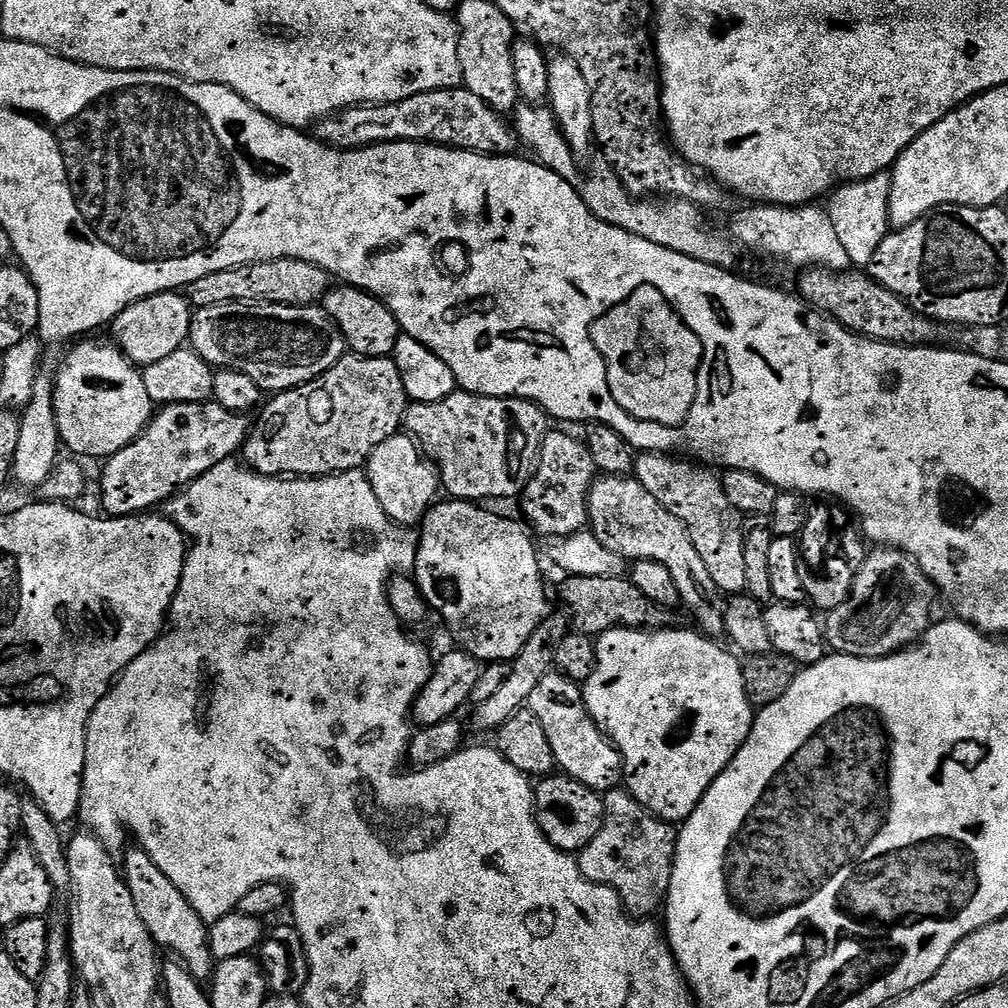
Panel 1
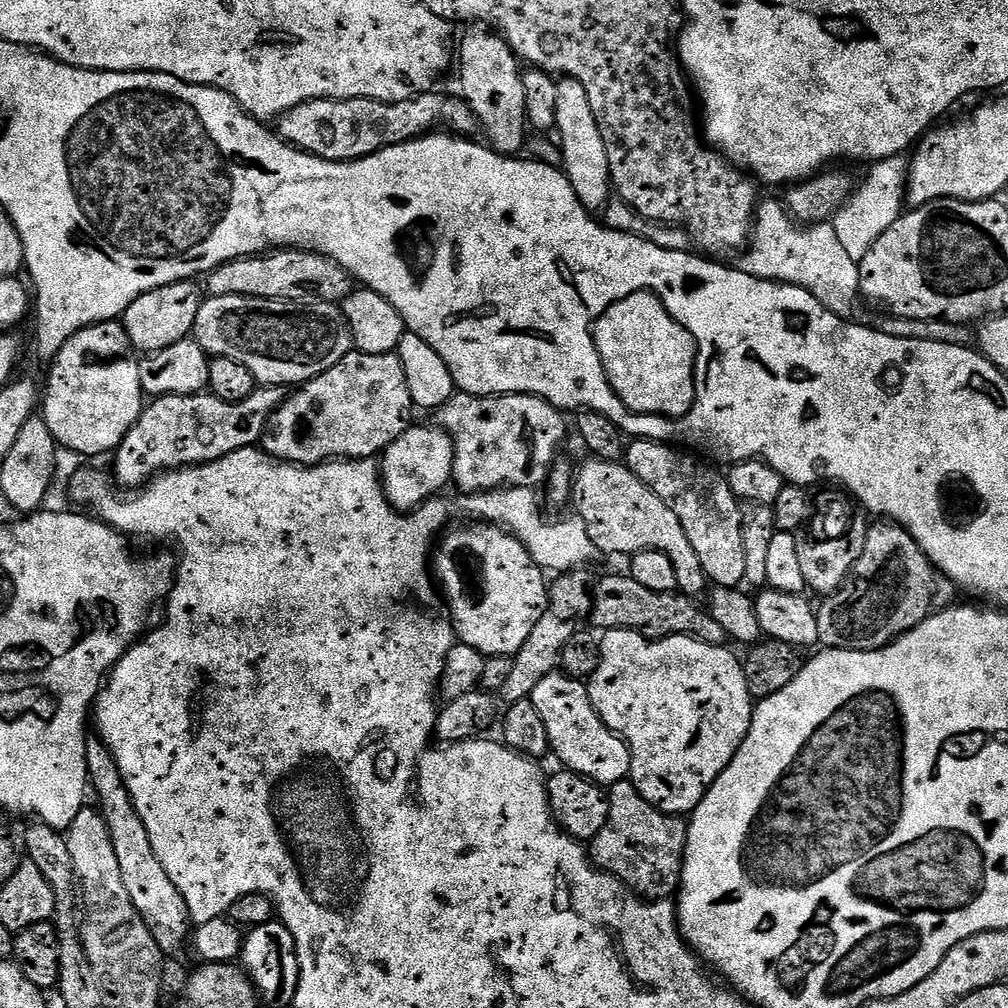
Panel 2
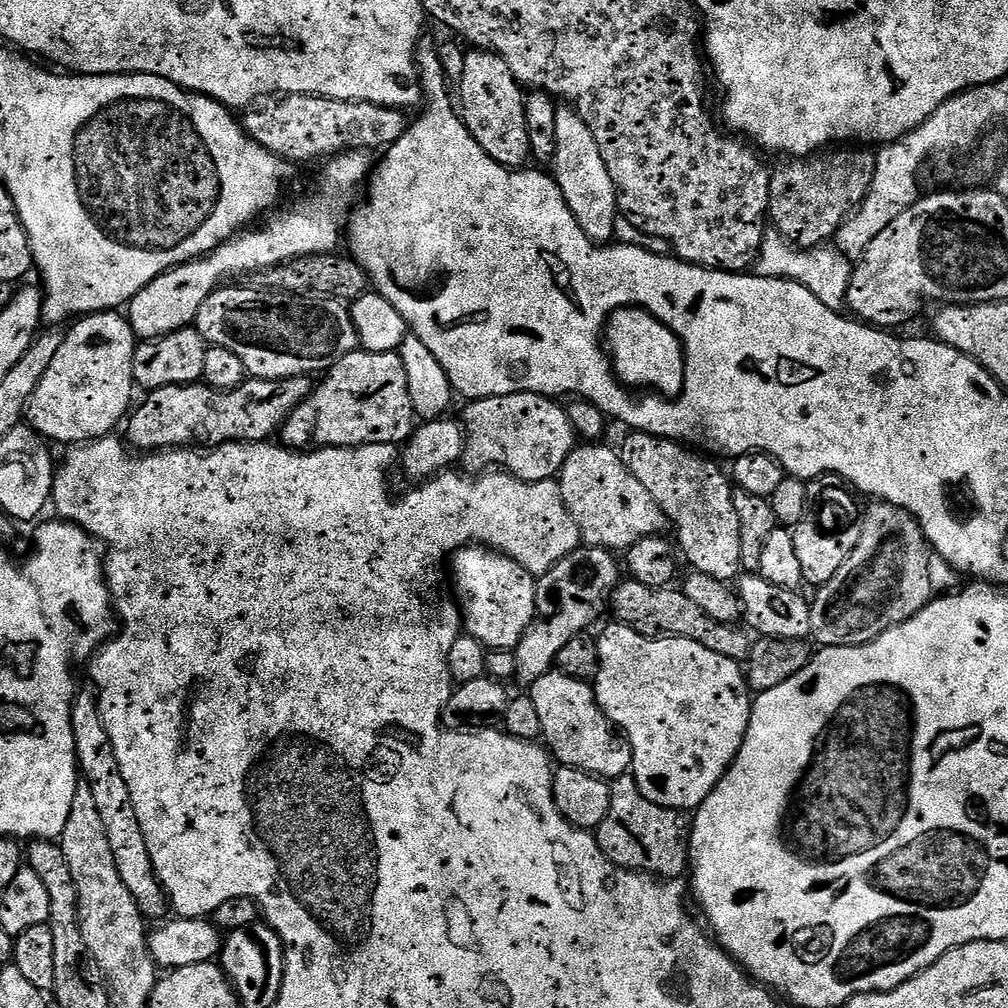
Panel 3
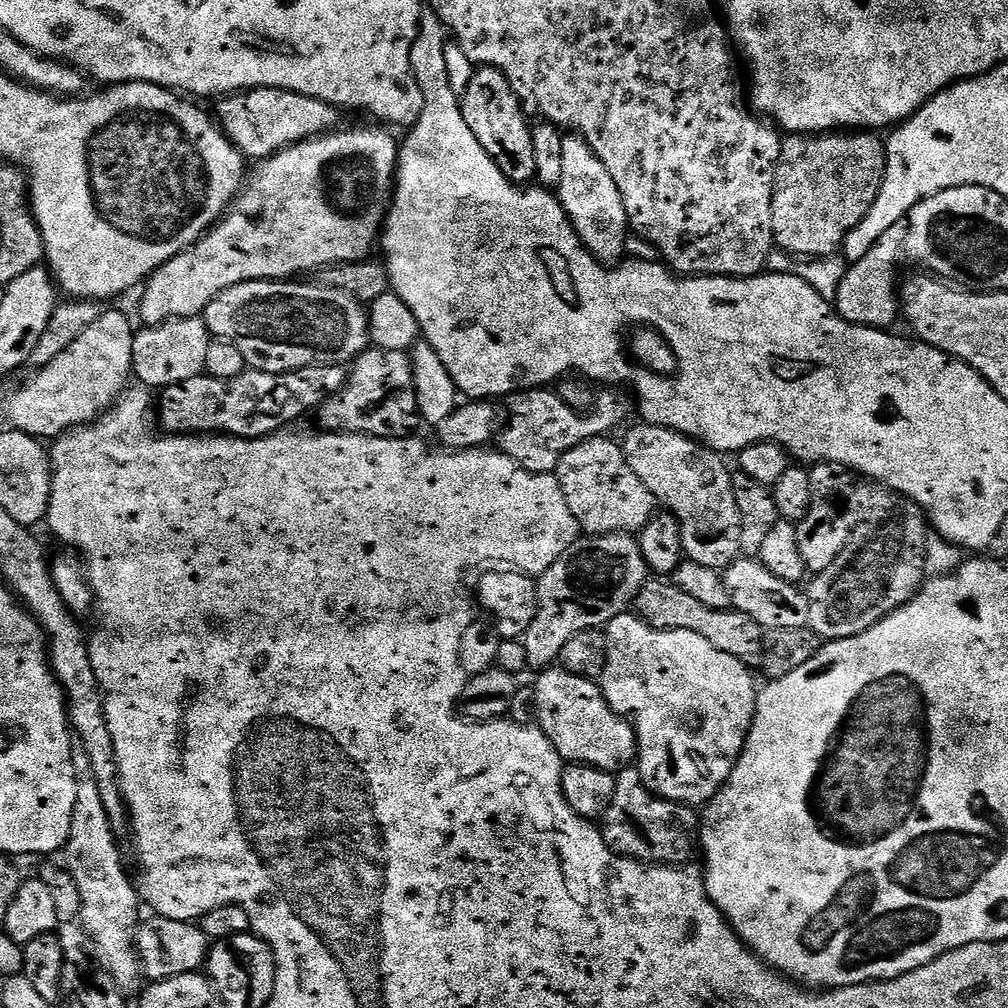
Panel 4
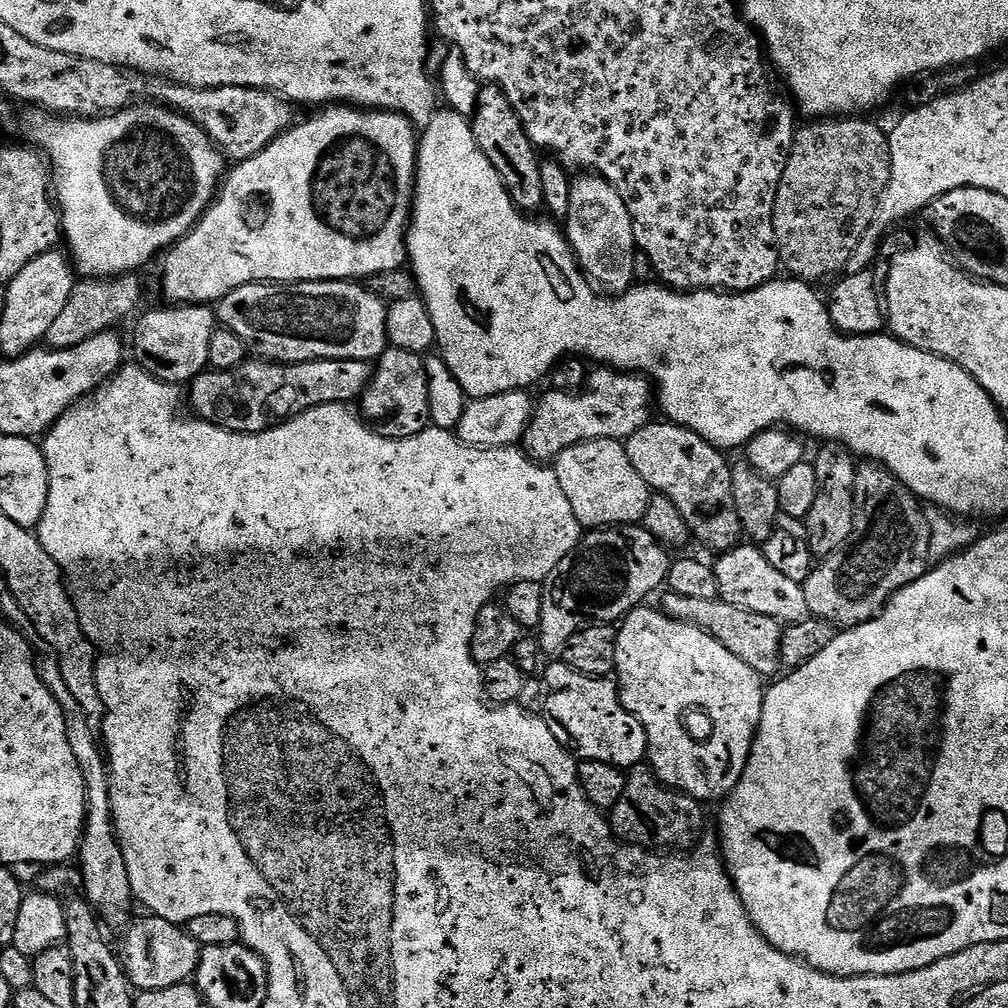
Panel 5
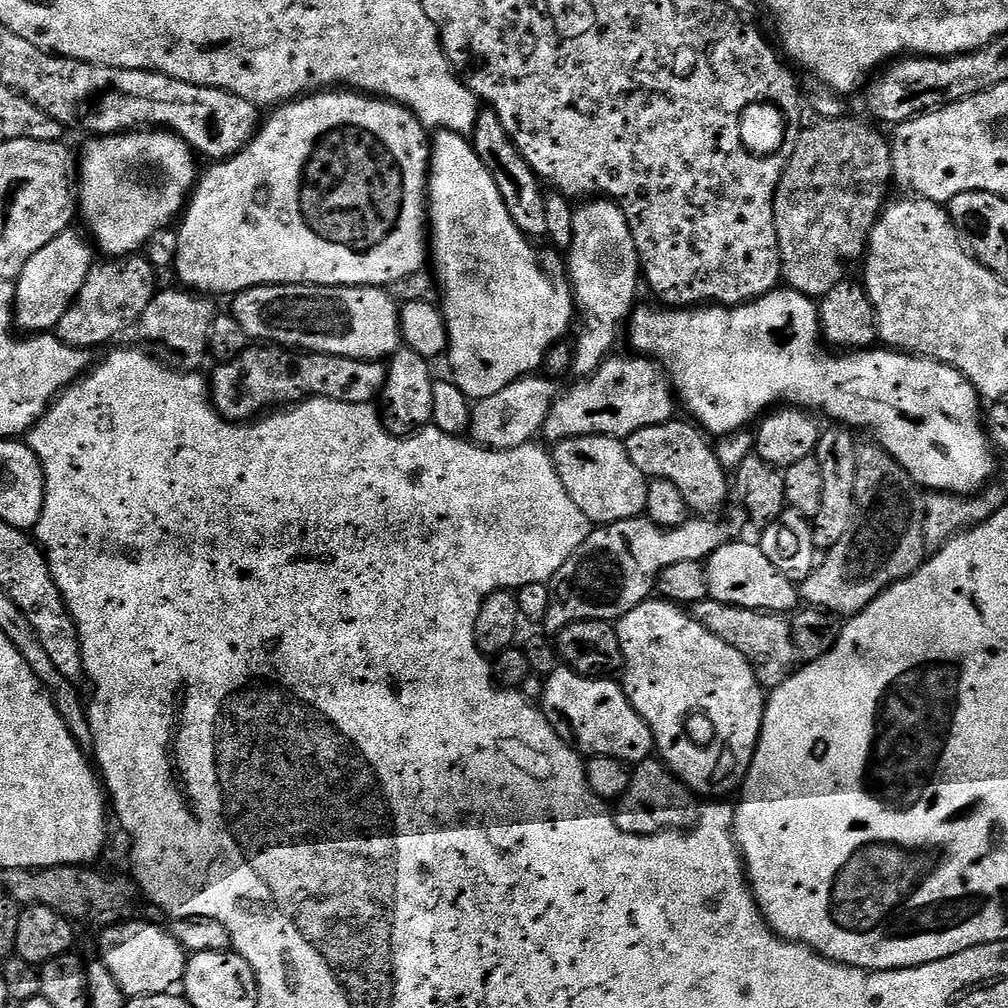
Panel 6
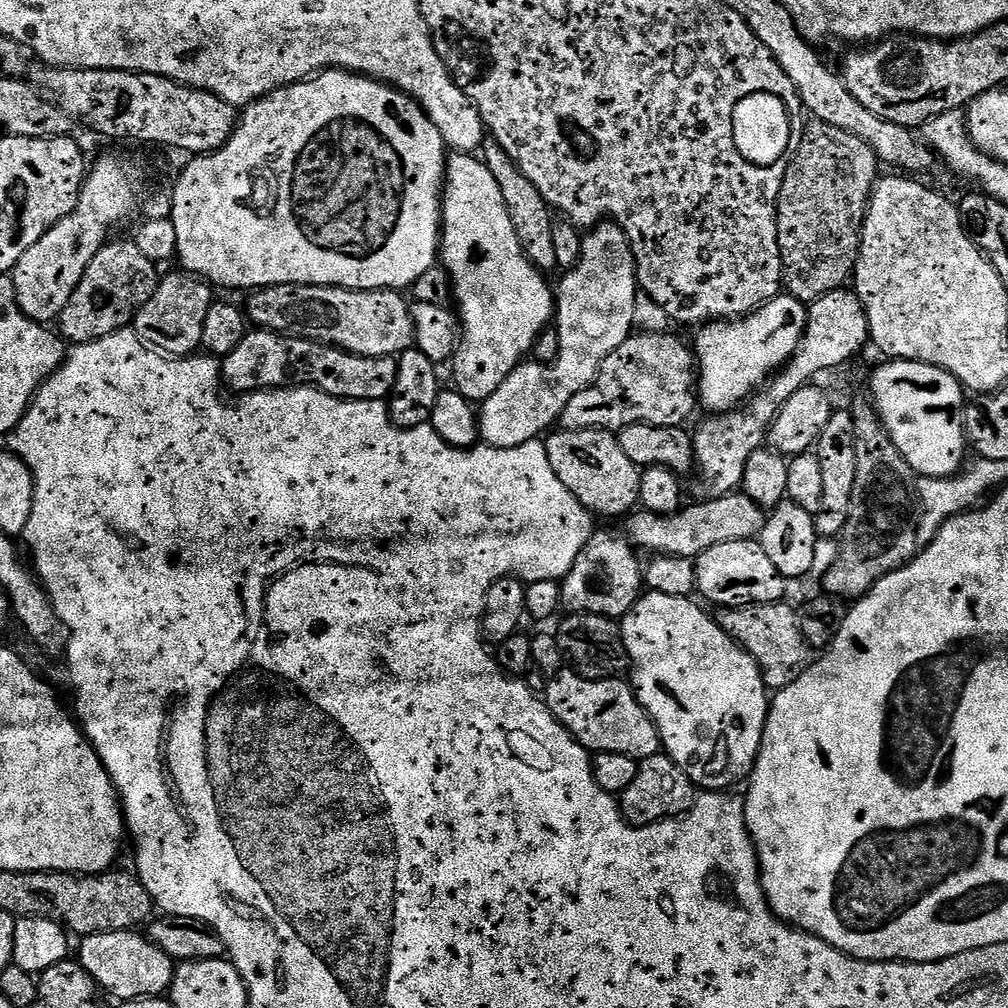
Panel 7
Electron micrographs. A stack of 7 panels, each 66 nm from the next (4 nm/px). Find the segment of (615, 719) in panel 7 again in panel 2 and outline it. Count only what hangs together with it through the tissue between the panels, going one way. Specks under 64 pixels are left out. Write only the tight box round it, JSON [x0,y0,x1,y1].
[530,671,632,786]

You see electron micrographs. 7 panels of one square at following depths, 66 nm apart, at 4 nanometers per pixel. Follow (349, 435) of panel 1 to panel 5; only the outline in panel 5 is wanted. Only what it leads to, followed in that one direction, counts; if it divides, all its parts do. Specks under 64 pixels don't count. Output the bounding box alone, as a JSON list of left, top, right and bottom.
[358,346,432,440]

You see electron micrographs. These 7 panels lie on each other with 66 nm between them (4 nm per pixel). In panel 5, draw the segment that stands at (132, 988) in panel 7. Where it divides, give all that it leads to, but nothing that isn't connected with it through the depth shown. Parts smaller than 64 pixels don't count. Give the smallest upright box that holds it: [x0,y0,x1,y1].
[118,914,200,992]

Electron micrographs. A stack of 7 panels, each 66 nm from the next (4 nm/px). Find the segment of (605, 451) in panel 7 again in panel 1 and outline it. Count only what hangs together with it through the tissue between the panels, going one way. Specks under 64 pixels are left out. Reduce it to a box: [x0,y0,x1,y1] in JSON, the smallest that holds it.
[588,475,725,638]

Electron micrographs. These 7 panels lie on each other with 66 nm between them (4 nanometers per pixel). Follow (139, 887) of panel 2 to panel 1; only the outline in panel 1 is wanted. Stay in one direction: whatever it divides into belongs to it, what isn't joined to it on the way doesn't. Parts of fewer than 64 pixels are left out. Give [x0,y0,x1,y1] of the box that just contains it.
[122,846,205,951]

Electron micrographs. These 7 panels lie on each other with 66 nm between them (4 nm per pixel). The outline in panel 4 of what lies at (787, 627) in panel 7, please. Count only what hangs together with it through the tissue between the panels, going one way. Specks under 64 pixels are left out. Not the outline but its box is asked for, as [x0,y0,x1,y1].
[634,578,765,666]

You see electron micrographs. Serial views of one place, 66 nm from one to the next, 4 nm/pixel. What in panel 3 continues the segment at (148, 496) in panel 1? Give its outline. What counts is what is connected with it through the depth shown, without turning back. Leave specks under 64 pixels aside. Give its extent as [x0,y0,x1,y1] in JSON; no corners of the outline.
[126,376,313,450]

